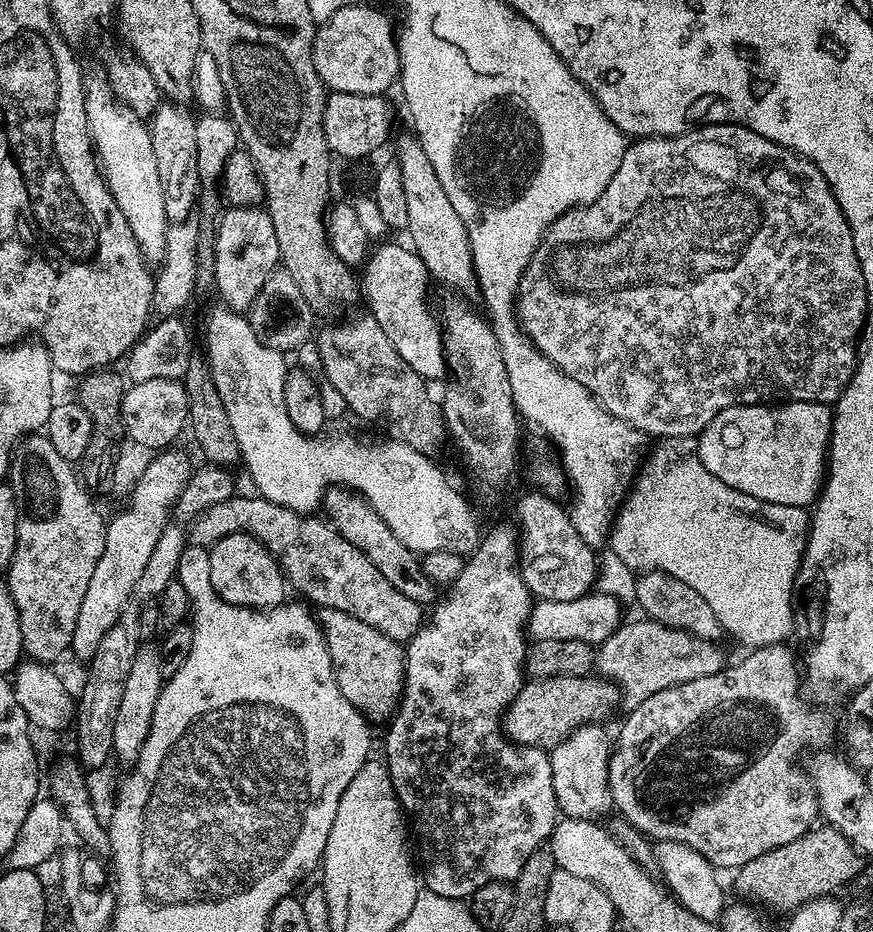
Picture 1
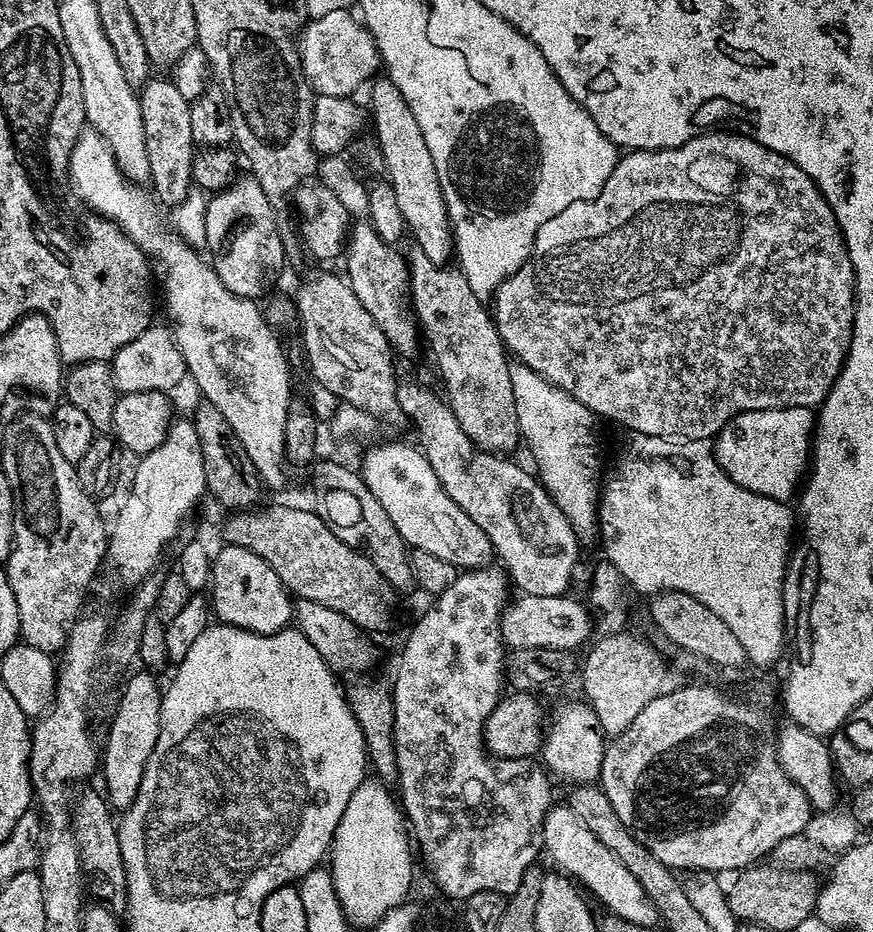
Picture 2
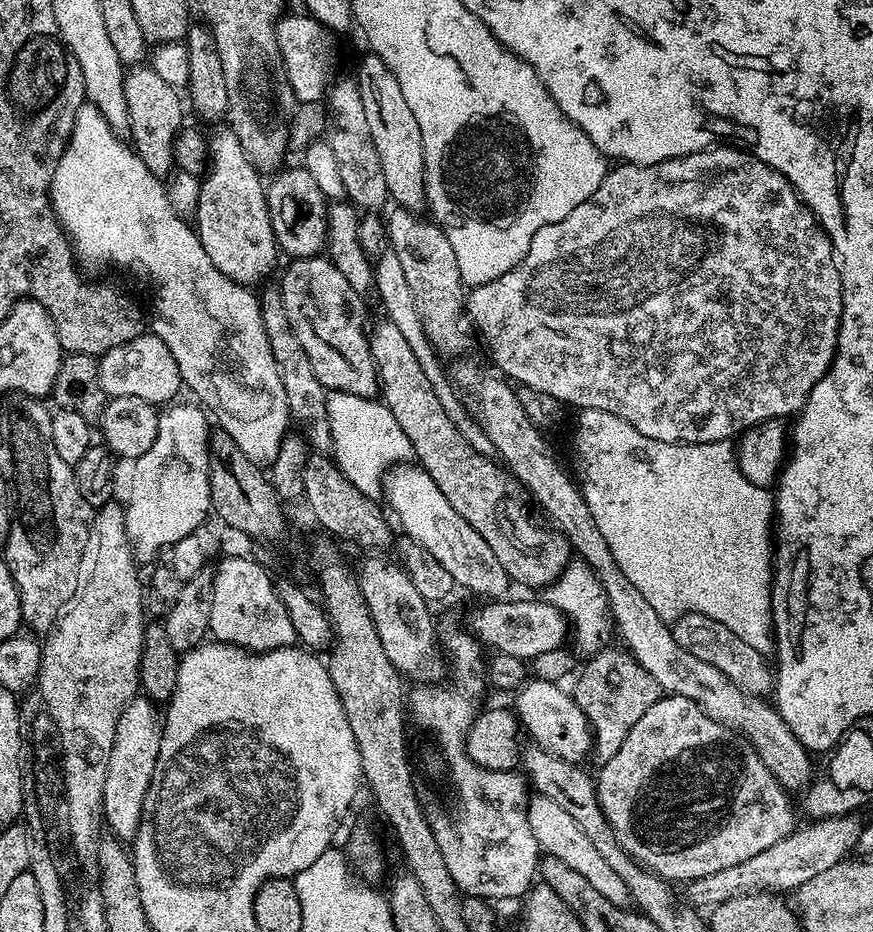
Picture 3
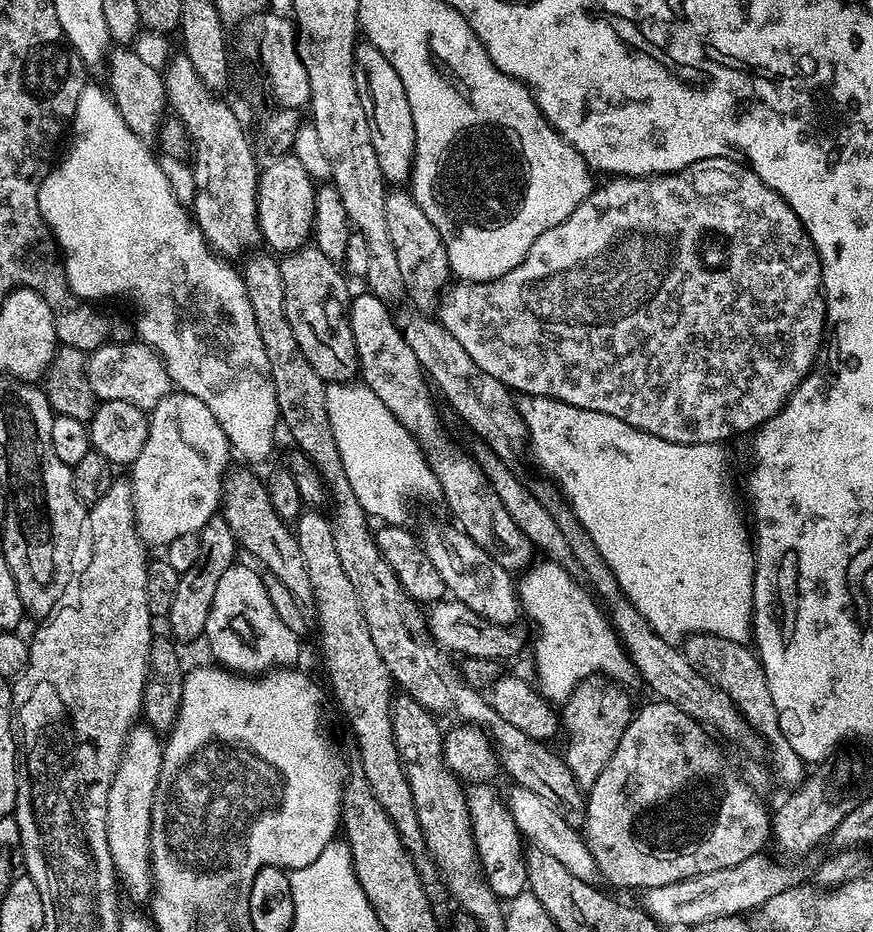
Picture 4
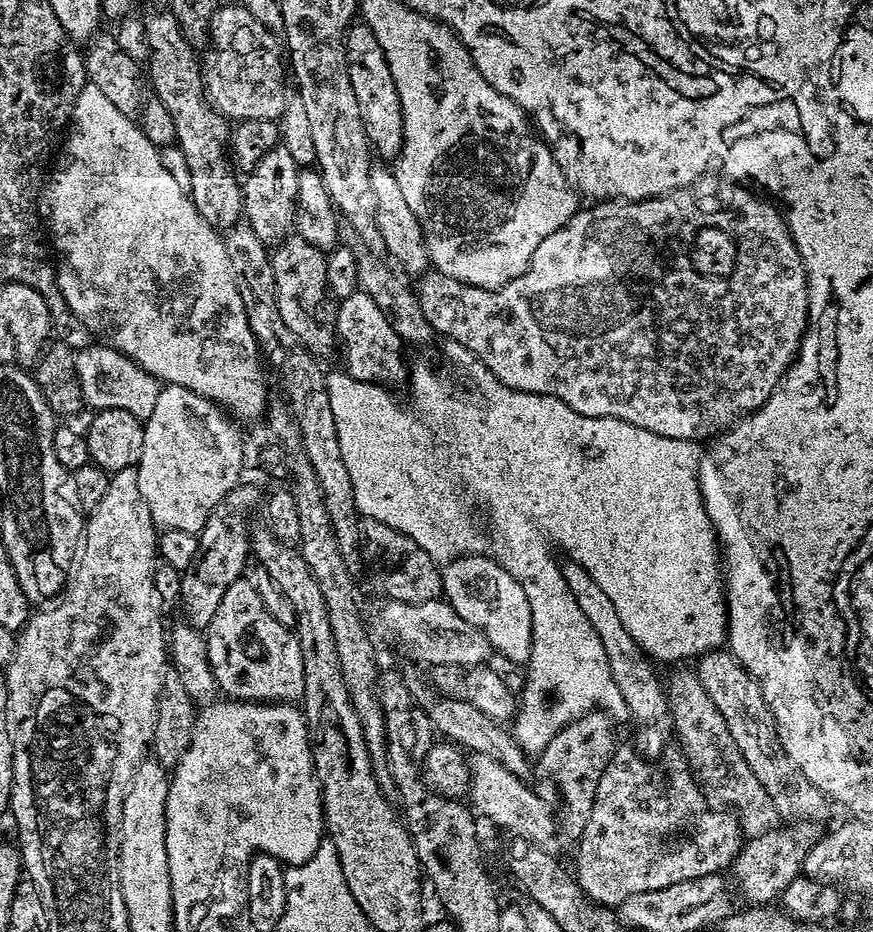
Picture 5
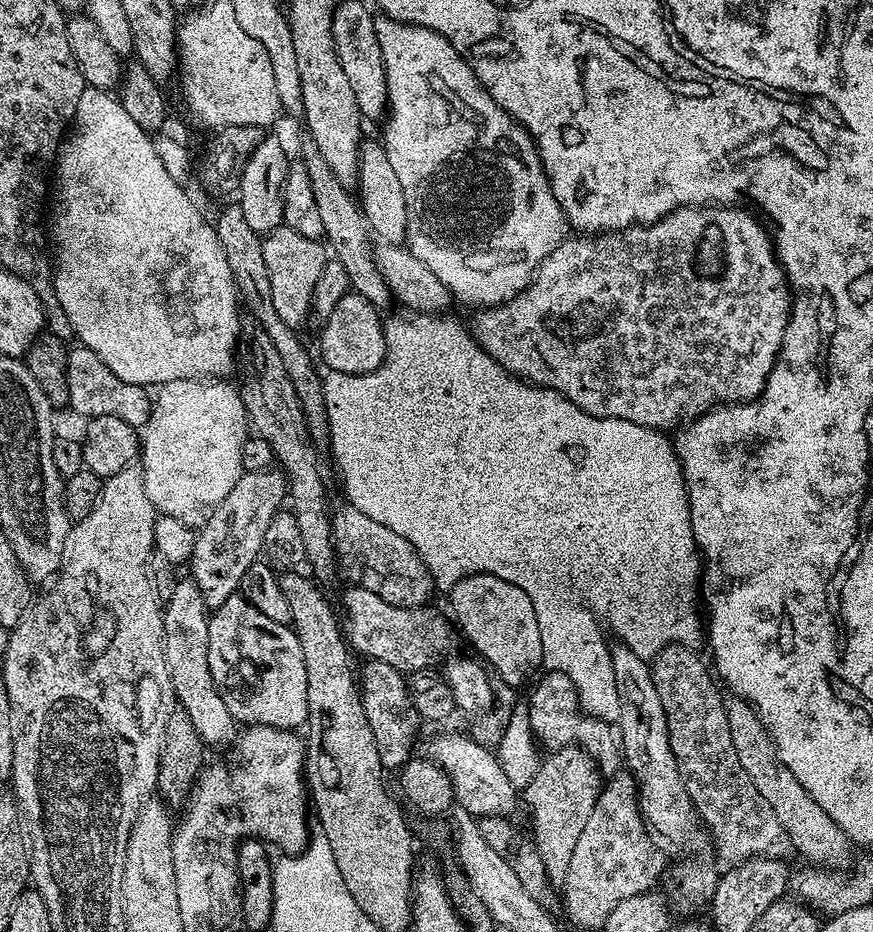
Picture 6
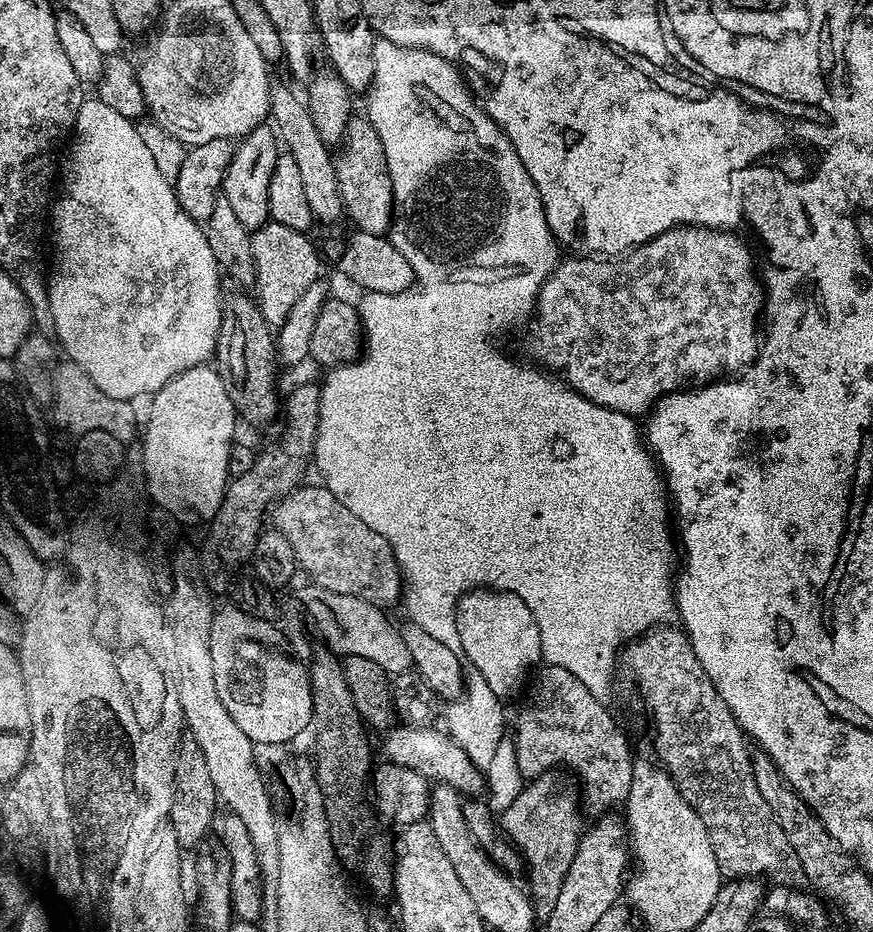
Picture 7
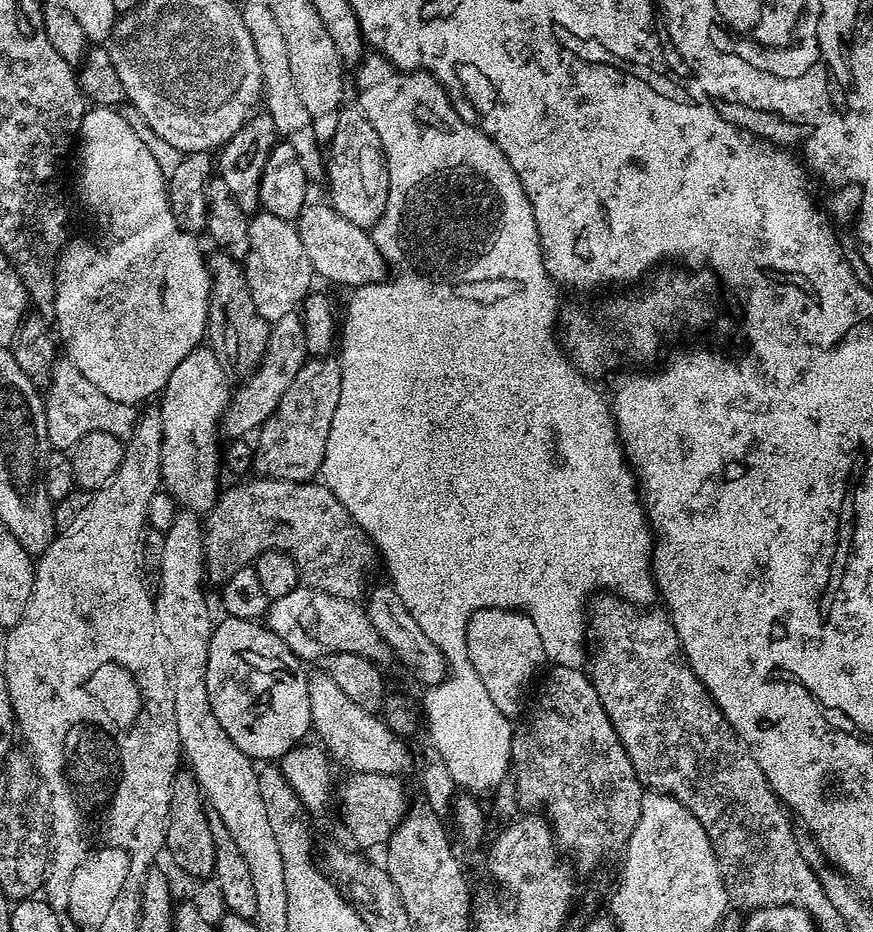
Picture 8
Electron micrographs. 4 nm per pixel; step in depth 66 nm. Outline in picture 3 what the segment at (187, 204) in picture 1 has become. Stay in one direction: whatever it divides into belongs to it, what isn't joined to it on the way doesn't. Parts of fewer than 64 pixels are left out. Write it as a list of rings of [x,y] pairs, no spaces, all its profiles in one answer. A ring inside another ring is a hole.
[[[132,66],[124,73],[124,89],[126,90],[126,110],[128,111],[128,126],[130,131],[131,147],[135,148],[138,158],[142,158],[142,162],[146,162],[146,170],[150,170],[150,174],[159,176],[161,178],[167,177],[169,173],[173,171],[176,159],[174,158],[174,142],[176,141],[176,135],[180,133],[180,129],[185,127],[186,120],[184,120],[184,108],[186,112],[186,104],[180,101],[181,93],[174,86],[170,86],[170,82],[165,82],[159,74],[154,74],[154,70],[151,66]]]

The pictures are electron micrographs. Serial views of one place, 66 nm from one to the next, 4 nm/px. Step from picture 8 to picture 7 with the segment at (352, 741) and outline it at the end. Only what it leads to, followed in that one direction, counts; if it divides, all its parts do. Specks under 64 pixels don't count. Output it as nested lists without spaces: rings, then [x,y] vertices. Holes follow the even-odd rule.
[[[394,726],[387,731],[384,740],[383,759],[389,764],[397,764],[410,770],[418,770],[429,781],[454,786],[465,797],[476,798],[485,791],[486,776],[470,758],[462,746],[448,735],[447,731],[440,732],[436,726],[411,727]]]

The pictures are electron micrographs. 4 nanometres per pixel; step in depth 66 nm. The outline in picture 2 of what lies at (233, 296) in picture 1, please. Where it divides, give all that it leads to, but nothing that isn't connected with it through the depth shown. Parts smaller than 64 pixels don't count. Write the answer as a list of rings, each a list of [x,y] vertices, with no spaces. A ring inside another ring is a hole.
[[[250,174],[242,176],[233,179],[227,188],[221,188],[209,199],[206,206],[206,252],[213,270],[218,278],[222,278],[222,286],[226,286],[230,294],[259,301],[260,296],[267,297],[273,291],[272,283],[286,265],[284,237],[282,227],[276,221],[277,209],[270,198],[262,194],[262,186],[258,186]]]

